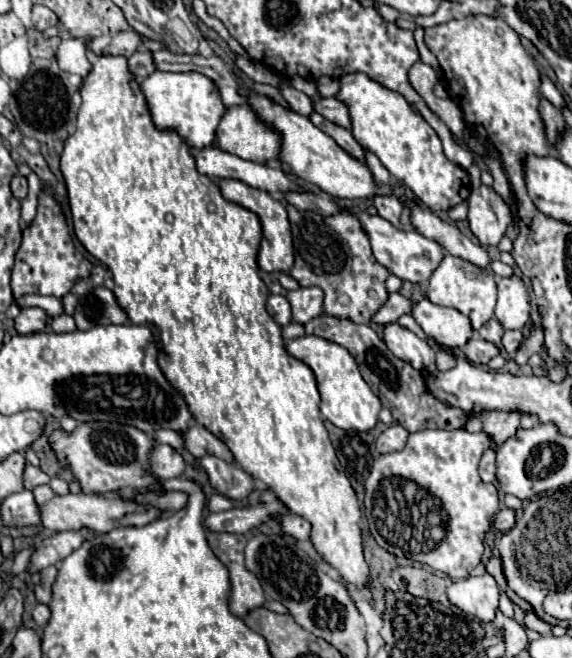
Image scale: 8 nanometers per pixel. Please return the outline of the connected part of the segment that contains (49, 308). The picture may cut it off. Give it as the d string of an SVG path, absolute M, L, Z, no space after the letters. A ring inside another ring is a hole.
M25 295L21 299L17 299L17 305L21 307L21 303L25 305L35 305L47 311L47 315L51 317L59 317L63 315L63 303L57 297L43 297L43 295Z

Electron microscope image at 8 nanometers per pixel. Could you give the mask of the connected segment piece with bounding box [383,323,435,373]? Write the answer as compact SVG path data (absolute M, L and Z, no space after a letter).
M387 323L383 327L383 341L393 355L411 363L415 369L435 371L435 351L399 323Z

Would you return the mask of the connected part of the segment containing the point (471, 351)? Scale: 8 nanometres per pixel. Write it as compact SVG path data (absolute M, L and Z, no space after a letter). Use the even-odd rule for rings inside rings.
M479 335L471 337L465 347L465 357L475 365L487 365L489 359L493 359L495 355L499 355L499 347L495 343L481 339Z

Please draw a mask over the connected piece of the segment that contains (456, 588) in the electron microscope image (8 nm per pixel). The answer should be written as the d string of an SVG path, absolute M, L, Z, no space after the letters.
M491 575L481 577L467 577L461 581L453 581L447 589L449 601L459 607L461 611L489 623L495 619L499 611L499 587Z

